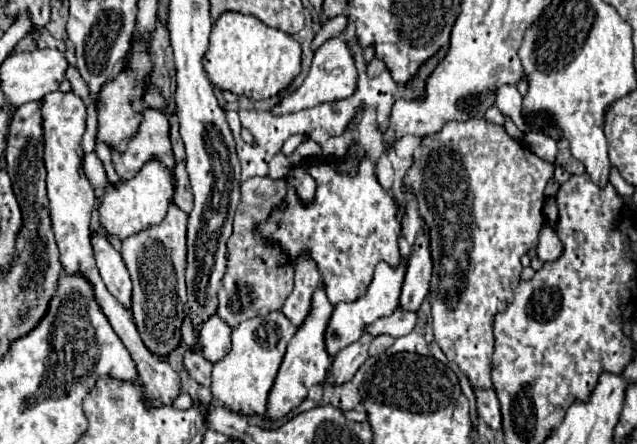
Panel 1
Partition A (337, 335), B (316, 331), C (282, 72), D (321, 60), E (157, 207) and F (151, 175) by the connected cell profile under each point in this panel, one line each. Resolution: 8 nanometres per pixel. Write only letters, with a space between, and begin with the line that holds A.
A
B
C
D
E F

